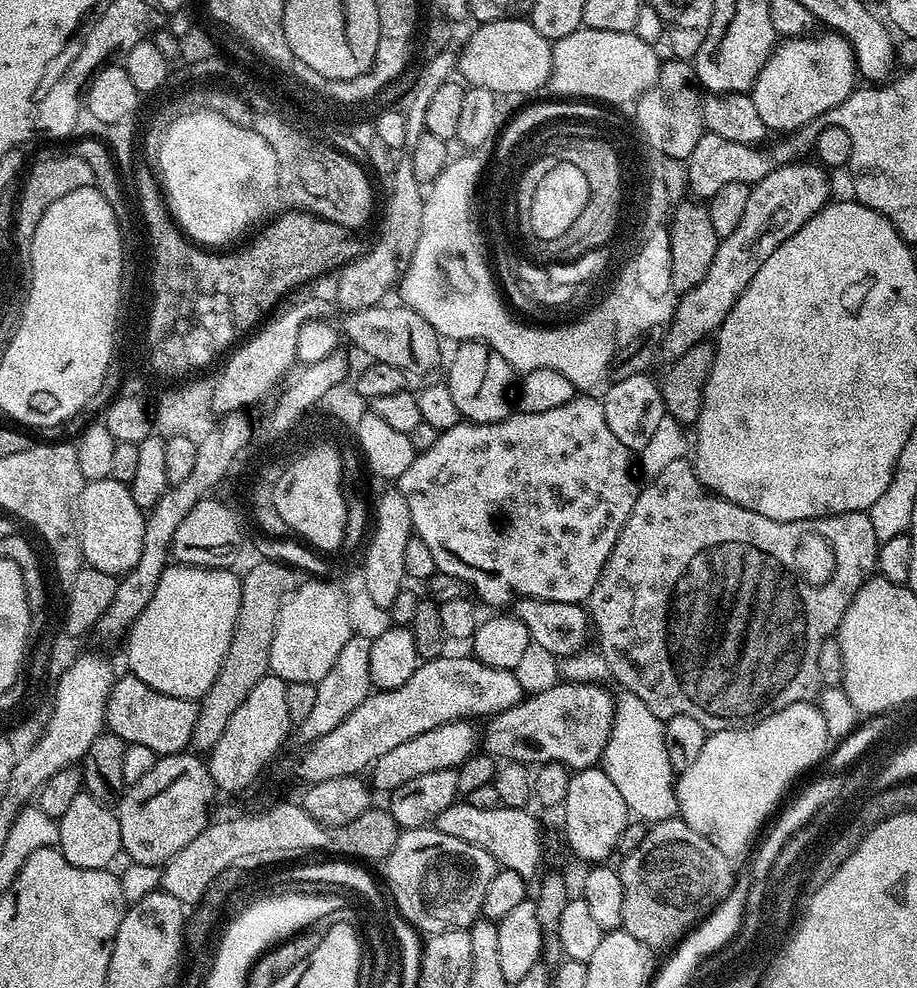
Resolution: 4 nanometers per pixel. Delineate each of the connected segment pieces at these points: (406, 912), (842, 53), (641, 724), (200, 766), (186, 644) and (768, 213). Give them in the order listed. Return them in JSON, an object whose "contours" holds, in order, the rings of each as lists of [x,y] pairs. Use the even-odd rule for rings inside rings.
{"contours":[[[[434,826],[403,829],[394,850],[382,862],[383,879],[390,886],[400,917],[428,936],[451,928],[471,928],[481,915],[482,894],[486,894],[497,867],[496,860],[482,846],[450,838]]],[[[824,30],[821,36],[805,34],[784,38],[772,49],[750,93],[758,118],[776,134],[796,132],[826,110],[842,103],[858,84],[855,54],[846,37]]],[[[621,691],[619,695],[615,697],[612,729],[602,757],[604,773],[622,793],[629,813],[637,821],[659,822],[673,819],[678,812],[676,786],[670,758],[666,754],[664,721],[659,720],[635,694]]],[[[185,750],[176,752],[173,756],[159,757],[154,770],[150,770],[150,774],[145,774],[140,781],[127,785],[124,795],[118,801],[123,855],[128,855],[127,859],[133,864],[167,864],[169,858],[182,850],[182,846],[194,842],[194,838],[198,838],[198,834],[202,834],[202,830],[210,822],[208,807],[212,804],[212,792],[214,793],[214,785],[207,763],[199,755]]],[[[178,563],[165,568],[162,578],[158,578],[154,598],[150,598],[146,610],[138,614],[126,633],[127,671],[162,694],[199,701],[214,686],[214,678],[218,678],[218,670],[228,653],[240,609],[240,581],[241,577],[228,568],[192,568]]],[[[808,162],[783,164],[751,185],[752,193],[746,201],[742,222],[738,222],[734,234],[721,239],[714,260],[710,262],[710,270],[706,270],[706,278],[677,299],[680,301],[672,312],[672,321],[664,332],[664,341],[658,344],[659,355],[665,356],[665,361],[676,360],[686,354],[690,346],[707,341],[719,330],[734,302],[738,302],[742,290],[746,290],[750,278],[758,274],[758,266],[762,266],[762,262],[766,262],[766,258],[770,258],[770,254],[774,254],[774,250],[778,250],[786,238],[806,226],[806,222],[810,222],[810,218],[814,218],[814,214],[829,203],[829,173],[819,163],[804,163]]]]}

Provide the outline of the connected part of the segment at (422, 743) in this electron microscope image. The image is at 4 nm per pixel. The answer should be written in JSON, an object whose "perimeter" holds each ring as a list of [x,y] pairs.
{"perimeter":[[[471,719],[451,720],[449,724],[434,726],[434,730],[426,730],[426,734],[418,734],[410,742],[402,742],[402,746],[394,746],[394,750],[382,754],[370,769],[370,784],[377,793],[390,794],[398,786],[419,778],[422,774],[430,774],[434,770],[459,768],[466,758],[470,758],[477,751],[482,736],[475,728]]]}

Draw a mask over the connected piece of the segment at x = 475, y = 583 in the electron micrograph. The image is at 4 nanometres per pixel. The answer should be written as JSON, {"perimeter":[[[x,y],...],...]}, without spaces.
{"perimeter":[[[577,394],[570,402],[562,406],[554,406],[552,410],[541,412],[513,411],[504,420],[489,424],[474,424],[461,422],[450,426],[450,430],[440,433],[440,437],[425,452],[416,453],[414,462],[406,474],[402,474],[398,481],[398,491],[406,503],[410,505],[410,518],[415,535],[430,546],[430,554],[434,554],[437,572],[445,572],[454,578],[464,579],[471,585],[471,591],[485,605],[508,604],[521,596],[533,596],[539,600],[550,602],[570,602],[584,604],[588,595],[594,590],[598,582],[598,574],[602,574],[602,566],[606,566],[606,558],[610,558],[610,550],[614,550],[614,542],[618,542],[618,534],[622,534],[622,526],[626,526],[626,518],[630,518],[630,510],[634,510],[634,502],[638,491],[638,483],[632,477],[634,472],[634,456],[622,442],[618,442],[606,426],[606,414],[603,403],[592,396]]]}

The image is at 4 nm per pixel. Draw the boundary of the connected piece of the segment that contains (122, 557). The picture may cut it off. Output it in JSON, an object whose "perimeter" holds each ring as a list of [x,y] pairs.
{"perimeter":[[[114,479],[85,483],[78,501],[78,527],[85,565],[117,578],[129,572],[142,554],[145,509],[134,502],[129,485]]]}

